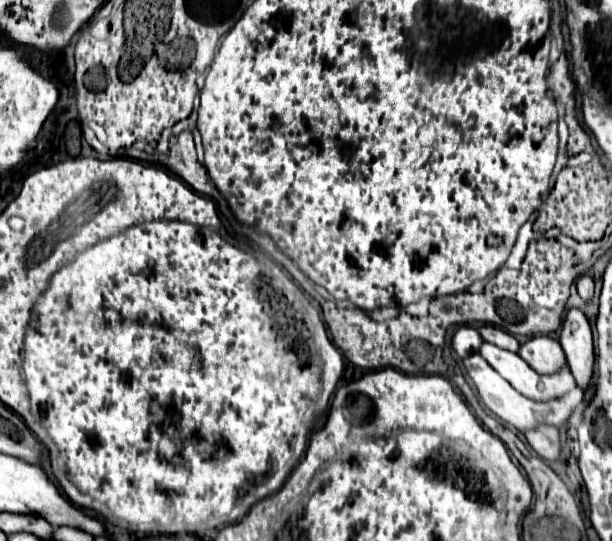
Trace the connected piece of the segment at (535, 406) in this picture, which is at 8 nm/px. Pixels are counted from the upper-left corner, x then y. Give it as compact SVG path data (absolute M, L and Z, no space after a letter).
M473 354L469 358L463 360L465 368L467 368L467 374L471 376L483 404L493 412L497 414L503 422L511 424L513 428L517 428L519 432L527 432L527 430L533 430L541 424L549 424L549 426L555 426L555 428L561 428L569 416L575 412L575 408L583 402L583 392L581 388L573 388L573 392L567 392L565 396L561 396L561 400L551 400L551 402L535 402L535 400L529 400L525 398L523 394L519 394L499 372L495 372L479 354Z

